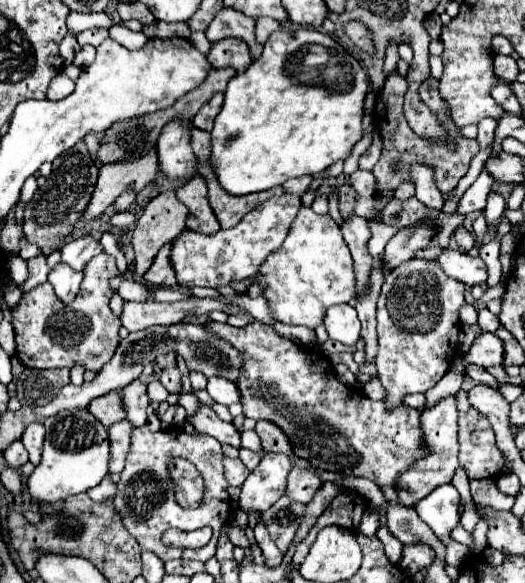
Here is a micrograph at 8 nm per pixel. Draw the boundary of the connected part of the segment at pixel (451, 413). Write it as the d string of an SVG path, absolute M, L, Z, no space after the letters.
M443 398L433 410L421 414L423 430L423 450L425 454L417 458L409 468L405 468L397 478L397 496L403 506L415 506L421 498L431 494L437 486L451 482L457 470L457 406L455 398Z

